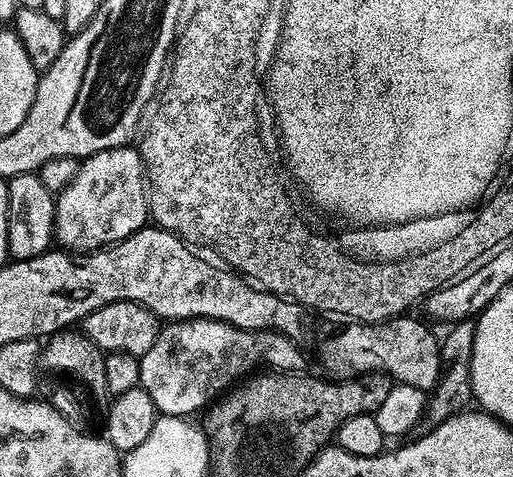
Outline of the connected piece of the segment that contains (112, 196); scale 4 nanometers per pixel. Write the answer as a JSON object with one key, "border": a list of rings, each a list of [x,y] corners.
{"border":[[[130,145],[93,153],[81,162],[72,180],[55,202],[54,233],[57,244],[77,252],[95,252],[129,238],[149,220],[148,178],[142,154]]]}

